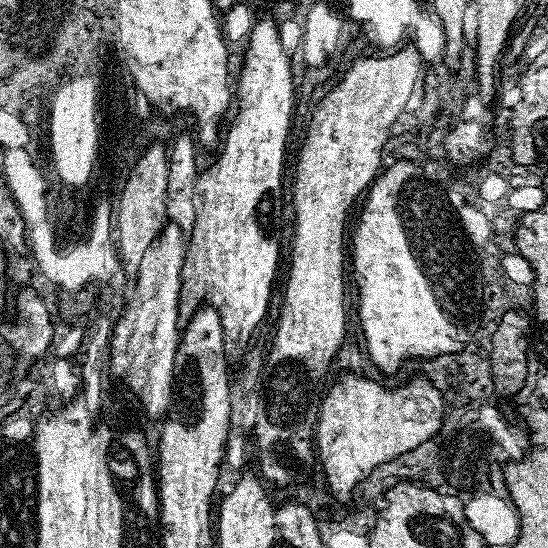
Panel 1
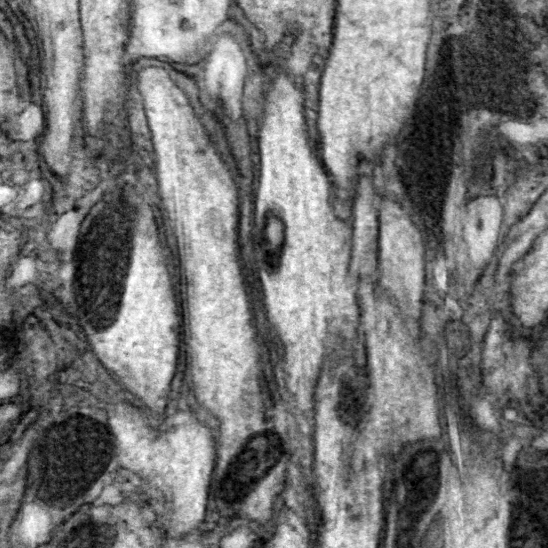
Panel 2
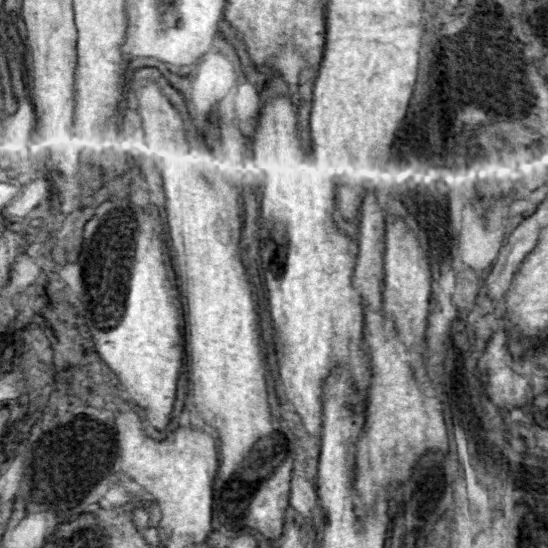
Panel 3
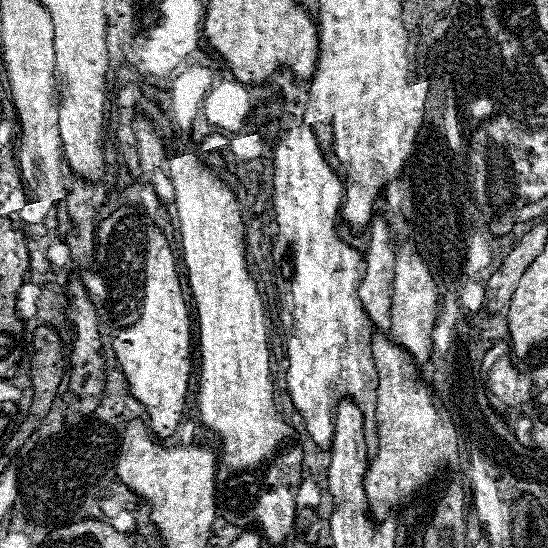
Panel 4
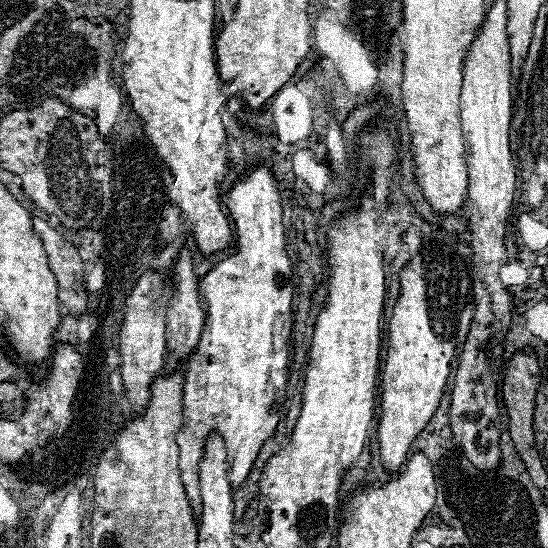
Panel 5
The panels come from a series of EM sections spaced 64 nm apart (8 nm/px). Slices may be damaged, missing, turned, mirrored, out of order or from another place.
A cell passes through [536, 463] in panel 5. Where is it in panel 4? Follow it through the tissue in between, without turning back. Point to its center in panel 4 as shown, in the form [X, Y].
[48, 360]

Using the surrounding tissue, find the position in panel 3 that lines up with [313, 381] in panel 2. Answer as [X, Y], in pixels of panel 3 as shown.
[319, 381]

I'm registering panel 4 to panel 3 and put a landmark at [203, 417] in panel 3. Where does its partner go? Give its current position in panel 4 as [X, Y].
[213, 413]

